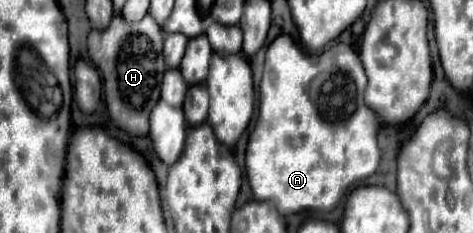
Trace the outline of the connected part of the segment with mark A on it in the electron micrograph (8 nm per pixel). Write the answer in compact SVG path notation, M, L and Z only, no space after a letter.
M280 35L268 47L260 83L260 113L246 147L248 181L258 201L272 201L280 215L292 215L306 209L332 211L352 183L366 179L376 171L380 161L376 141L380 121L364 105L364 87L366 75L362 63L348 45L328 49L326 63L318 63L318 57L304 55L288 35Z

